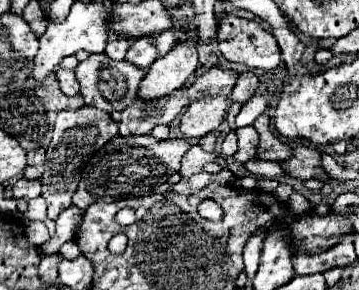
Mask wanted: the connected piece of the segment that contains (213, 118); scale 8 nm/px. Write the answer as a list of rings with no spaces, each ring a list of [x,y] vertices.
[[[207,96],[195,100],[187,106],[187,112],[181,116],[179,130],[189,138],[199,138],[207,132],[213,132],[225,118],[229,108],[227,96]]]

